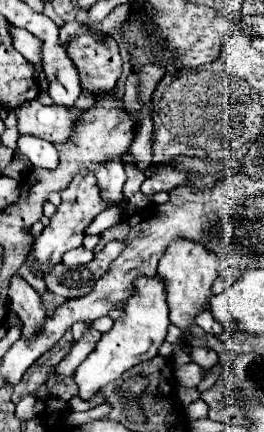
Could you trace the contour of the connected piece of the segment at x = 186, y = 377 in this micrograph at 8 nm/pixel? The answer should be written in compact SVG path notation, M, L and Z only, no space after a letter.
M191 362L191 364L185 364L185 366L177 368L175 376L177 376L177 382L181 386L185 386L185 388L197 388L201 384L201 380L205 378L205 372L203 372L203 368L199 364Z

